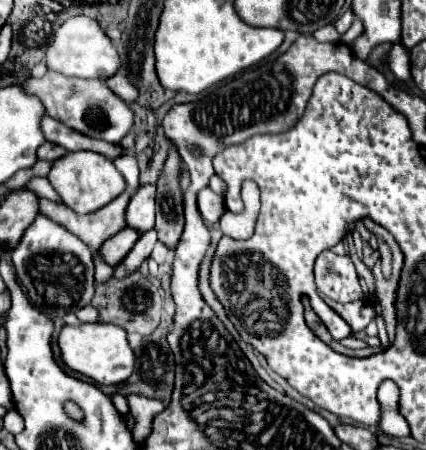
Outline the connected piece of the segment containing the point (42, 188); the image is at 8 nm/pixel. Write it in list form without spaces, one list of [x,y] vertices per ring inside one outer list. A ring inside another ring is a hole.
[[[31,178],[23,188],[19,190],[27,190],[27,192],[35,192],[37,196],[45,196],[45,198],[51,198],[51,200],[57,200],[61,202],[61,198],[55,194],[55,190],[51,188],[49,180],[47,178]]]

